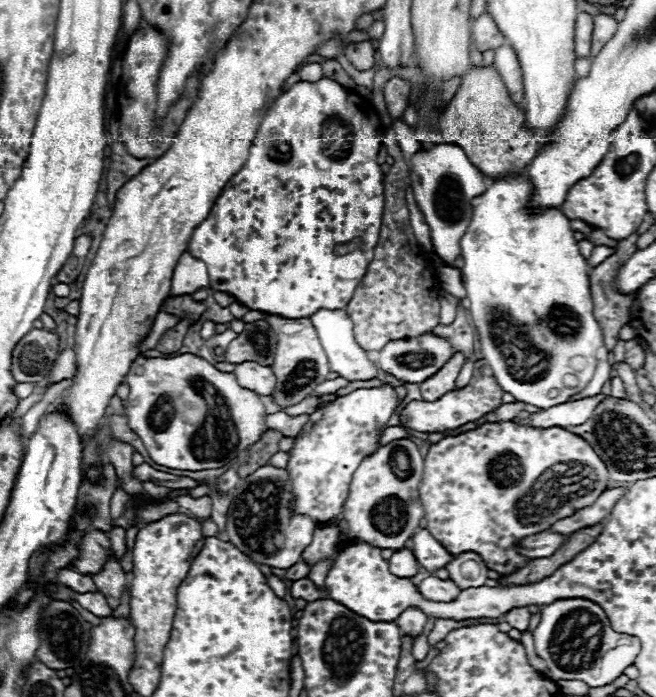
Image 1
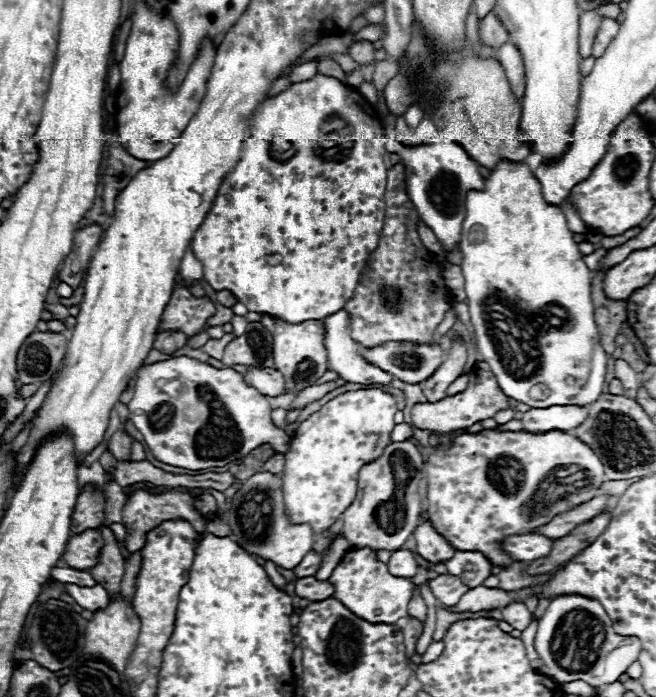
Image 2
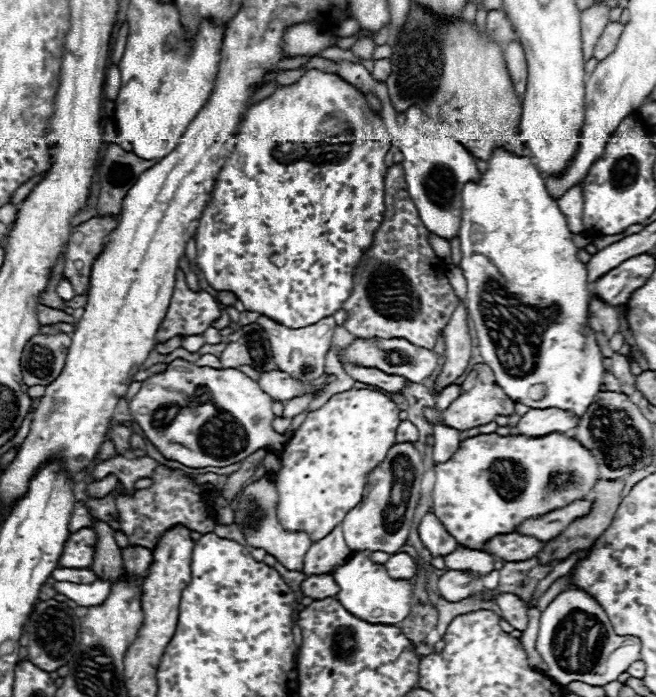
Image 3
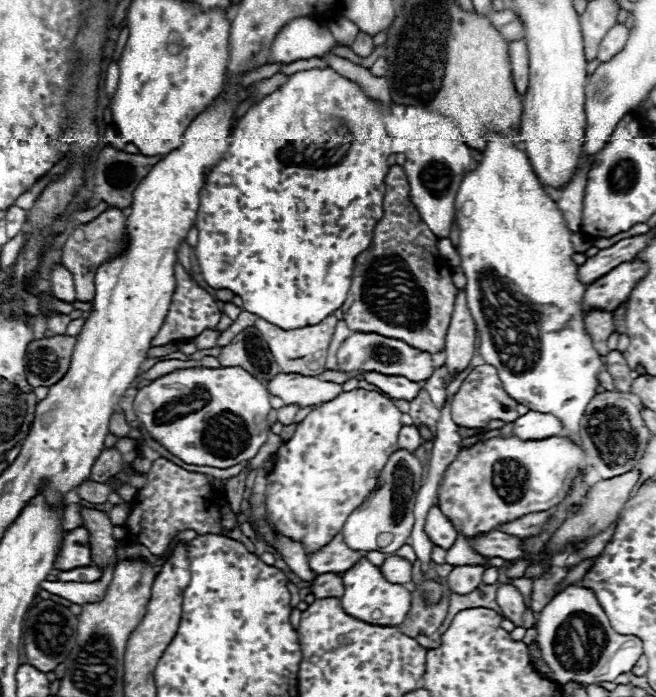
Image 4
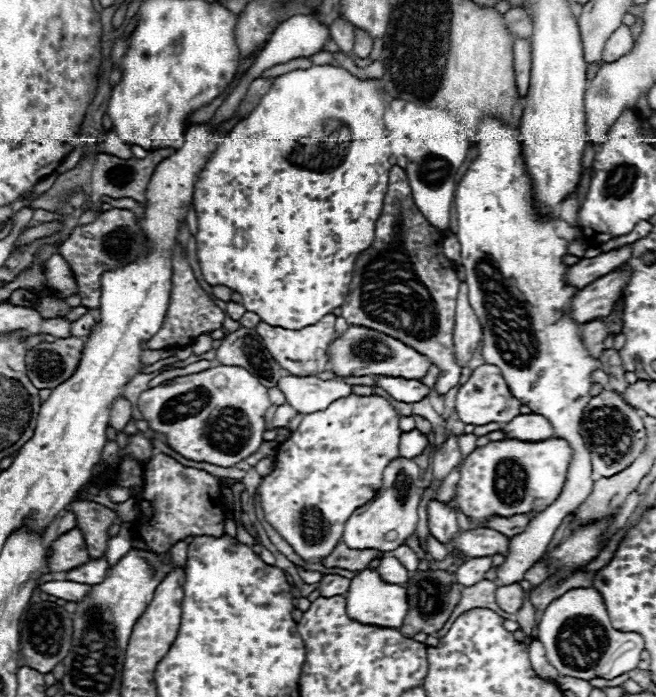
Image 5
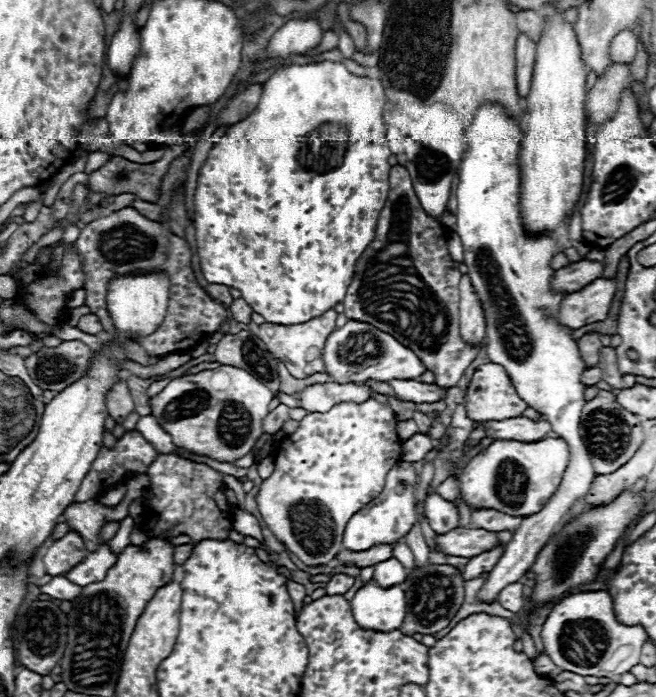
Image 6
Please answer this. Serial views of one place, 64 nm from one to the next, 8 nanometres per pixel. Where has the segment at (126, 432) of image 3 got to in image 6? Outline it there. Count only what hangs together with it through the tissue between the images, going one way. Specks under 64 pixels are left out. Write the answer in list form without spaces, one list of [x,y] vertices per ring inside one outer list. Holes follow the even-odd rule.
[[[118,380],[112,390],[106,394],[106,404],[110,408],[110,416],[116,420],[116,422],[124,422],[124,418],[132,412],[134,408],[134,402],[132,402],[132,396],[130,396],[130,390],[128,390],[128,382],[126,380]]]

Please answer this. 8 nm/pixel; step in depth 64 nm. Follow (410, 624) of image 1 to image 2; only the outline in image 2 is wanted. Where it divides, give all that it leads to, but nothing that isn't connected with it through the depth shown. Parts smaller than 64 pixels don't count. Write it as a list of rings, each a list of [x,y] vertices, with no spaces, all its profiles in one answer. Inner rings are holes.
[[[418,584],[414,588],[414,596],[412,596],[410,604],[408,604],[408,616],[416,616],[420,620],[424,620],[424,616],[426,616],[426,604],[424,604],[424,598],[420,594],[420,586]]]

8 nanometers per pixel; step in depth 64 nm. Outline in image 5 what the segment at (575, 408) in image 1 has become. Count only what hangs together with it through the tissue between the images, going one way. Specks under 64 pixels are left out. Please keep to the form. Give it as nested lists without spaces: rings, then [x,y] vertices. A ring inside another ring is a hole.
[[[520,414],[514,420],[500,426],[504,438],[516,438],[524,442],[538,442],[552,438],[550,422],[540,414]]]

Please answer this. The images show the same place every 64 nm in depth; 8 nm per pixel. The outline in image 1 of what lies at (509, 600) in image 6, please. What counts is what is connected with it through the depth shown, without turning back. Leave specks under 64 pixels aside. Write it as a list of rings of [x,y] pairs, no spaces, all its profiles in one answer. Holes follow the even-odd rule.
[[[512,608],[510,612],[506,612],[506,614],[502,616],[502,620],[508,622],[512,628],[524,632],[524,630],[528,630],[530,616],[532,616],[532,614],[528,612],[528,608]]]

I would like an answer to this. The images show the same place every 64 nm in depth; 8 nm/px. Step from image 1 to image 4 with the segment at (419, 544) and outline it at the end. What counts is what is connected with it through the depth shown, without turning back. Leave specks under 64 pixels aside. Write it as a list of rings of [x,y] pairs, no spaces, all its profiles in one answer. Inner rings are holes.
[[[432,506],[432,508],[428,510],[426,534],[430,536],[430,540],[432,540],[436,546],[440,546],[440,548],[444,548],[444,550],[452,548],[452,544],[456,542],[456,536],[458,536],[454,524],[450,522],[448,516],[442,514],[442,510],[440,510],[438,506]]]

